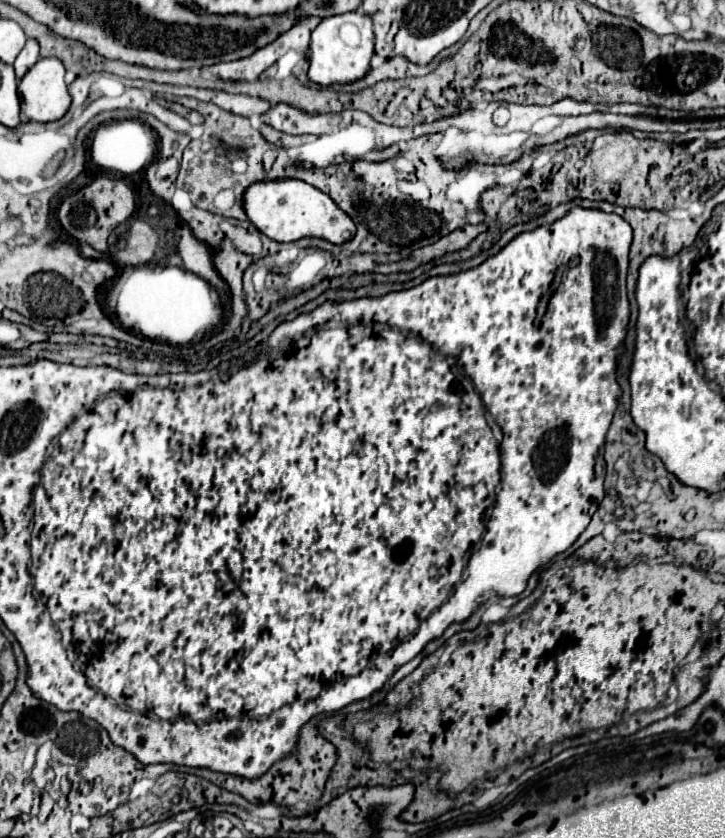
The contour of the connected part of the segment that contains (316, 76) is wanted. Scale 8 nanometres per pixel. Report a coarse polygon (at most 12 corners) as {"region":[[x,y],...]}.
{"region":[[365,12],[323,18],[311,34],[309,78],[363,78],[373,56]]}

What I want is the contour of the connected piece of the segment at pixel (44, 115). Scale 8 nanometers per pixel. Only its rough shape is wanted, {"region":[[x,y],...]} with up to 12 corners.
{"region":[[41,58],[17,86],[29,120],[67,112],[63,62]]}

